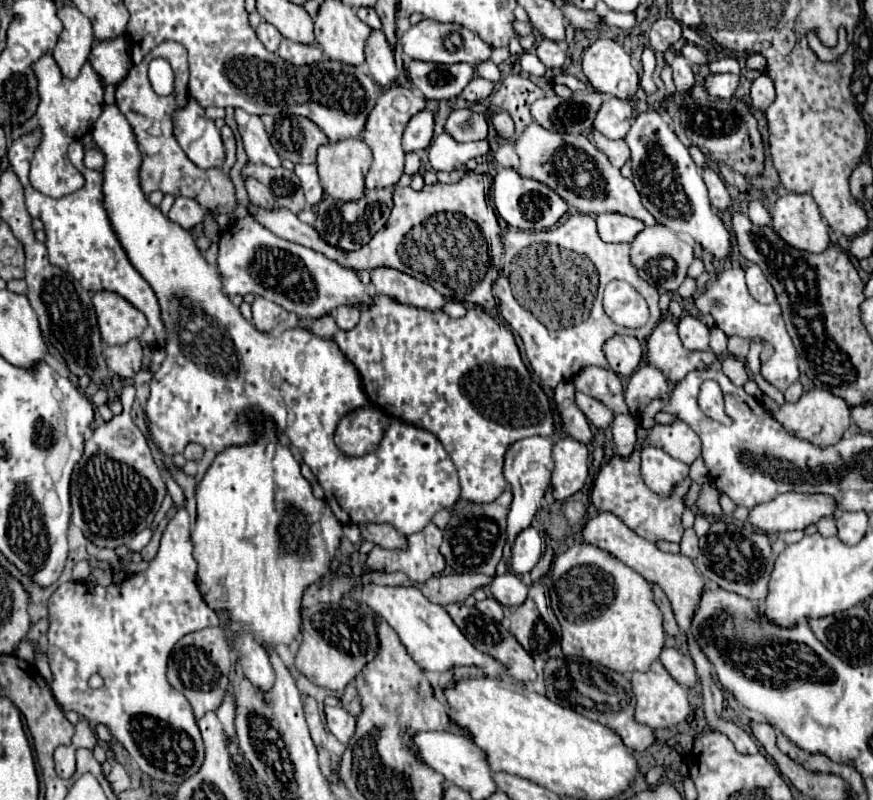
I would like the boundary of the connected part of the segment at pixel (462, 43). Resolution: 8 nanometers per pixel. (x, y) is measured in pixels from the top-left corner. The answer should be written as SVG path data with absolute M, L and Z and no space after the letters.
M422 19L420 23L412 25L406 33L400 35L400 45L406 55L410 55L416 61L428 61L428 63L472 63L478 65L482 61L490 59L492 49L472 31L468 31L462 25L448 25L448 23L438 23L434 19Z

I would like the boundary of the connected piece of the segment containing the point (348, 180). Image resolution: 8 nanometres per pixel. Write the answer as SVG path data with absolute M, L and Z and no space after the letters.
M346 139L340 143L328 143L318 149L318 175L326 195L338 201L358 201L364 197L364 177L372 163L372 153L360 139Z

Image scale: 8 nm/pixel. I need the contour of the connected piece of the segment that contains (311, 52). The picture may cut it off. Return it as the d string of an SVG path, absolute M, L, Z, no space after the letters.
M284 39L280 43L280 49L278 49L278 57L282 57L284 61L288 61L290 65L312 65L312 63L320 63L322 61L322 51L320 47L308 47L308 45L302 45L302 43L294 43L294 41L288 41Z

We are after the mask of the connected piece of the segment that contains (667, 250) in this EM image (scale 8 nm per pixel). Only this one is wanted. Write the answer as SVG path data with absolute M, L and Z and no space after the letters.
M664 225L642 229L630 243L630 261L636 267L638 275L642 275L642 273L648 275L646 273L648 261L660 259L660 257L672 257L676 263L676 269L666 279L660 279L654 283L662 283L662 291L676 293L676 289L686 279L688 265L694 259L692 247Z

